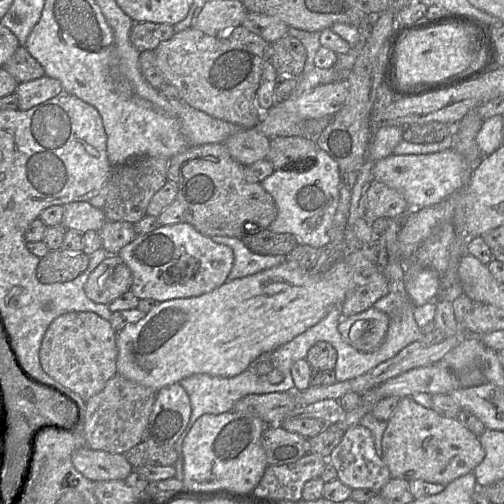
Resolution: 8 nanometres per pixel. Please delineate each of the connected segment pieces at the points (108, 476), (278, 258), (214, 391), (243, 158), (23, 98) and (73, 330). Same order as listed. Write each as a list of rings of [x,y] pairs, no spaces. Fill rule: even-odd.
[[[89,447],[74,451],[72,461],[75,468],[92,481],[125,481],[134,470],[124,454],[109,453]]]
[[[213,236],[213,241],[232,248],[234,262],[227,281],[243,278],[273,268],[286,261],[285,255],[261,255],[252,252],[241,240],[227,236]]]
[[[278,347],[275,350],[261,354],[255,361],[253,361],[248,369],[234,377],[219,377],[211,376],[208,374],[194,374],[182,379],[179,382],[179,384],[186,390],[187,394],[189,395],[192,412],[185,430],[174,445],[174,449],[177,451],[178,455],[177,461],[174,464],[176,468],[175,478],[180,481],[183,481],[184,479],[182,446],[187,433],[199,417],[204,414],[216,415],[232,411],[234,404],[239,399],[248,394],[267,394],[273,392],[295,391],[295,384],[291,374],[285,374],[283,380],[278,384],[272,384],[269,381],[262,380],[259,377],[261,375],[267,375],[273,369],[278,370],[276,366],[276,359],[279,351],[280,350]]]
[[[241,129],[224,142],[230,155],[245,166],[267,159],[271,139],[257,129]]]
[[[44,75],[41,78],[19,83],[15,93],[19,99],[19,110],[26,111],[52,99],[63,91],[61,82]]]
[[[94,312],[62,314],[50,324],[44,335],[40,364],[55,381],[87,401],[117,374],[117,333],[109,320]]]

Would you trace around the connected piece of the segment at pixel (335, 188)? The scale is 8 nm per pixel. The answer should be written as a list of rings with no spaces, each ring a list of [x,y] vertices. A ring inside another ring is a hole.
[[[319,148],[315,157],[304,159],[310,160],[306,164],[300,163],[296,170],[275,170],[260,183],[277,206],[277,217],[269,229],[292,234],[299,243],[321,249],[330,242],[329,231],[339,203],[340,171],[337,162]],[[302,164],[305,165],[301,167]]]

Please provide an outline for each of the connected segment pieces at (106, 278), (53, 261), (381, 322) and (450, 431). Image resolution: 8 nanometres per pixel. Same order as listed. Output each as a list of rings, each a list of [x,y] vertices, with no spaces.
[[[110,254],[89,275],[84,290],[96,303],[109,304],[128,292],[132,286],[132,273],[123,259]]]
[[[50,250],[40,258],[36,275],[44,284],[67,282],[85,272],[88,265],[89,256],[83,251]]]
[[[371,307],[368,310],[344,317],[338,330],[342,338],[360,352],[373,352],[383,343],[390,318],[385,312]]]
[[[412,397],[400,399],[383,433],[382,460],[392,478],[408,482],[420,479],[446,486],[458,477],[473,472],[484,456],[479,438],[457,417],[443,417],[432,408],[417,403]]]

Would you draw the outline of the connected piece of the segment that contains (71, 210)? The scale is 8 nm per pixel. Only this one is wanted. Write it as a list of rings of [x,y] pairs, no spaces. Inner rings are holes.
[[[71,202],[63,207],[62,226],[66,230],[75,230],[82,234],[90,230],[99,232],[107,221],[104,211],[88,202]]]

